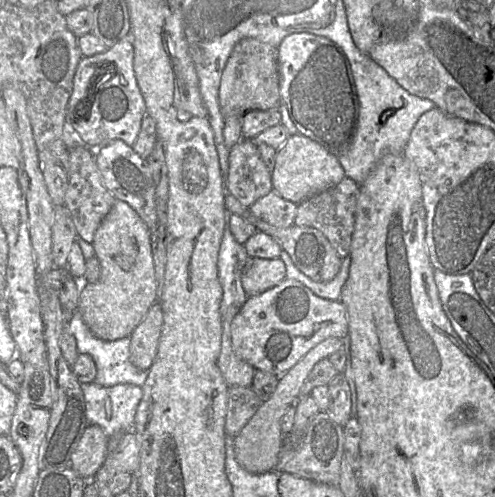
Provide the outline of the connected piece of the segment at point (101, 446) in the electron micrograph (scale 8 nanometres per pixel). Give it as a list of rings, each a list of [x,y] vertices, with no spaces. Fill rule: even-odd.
[[[90,424],[72,454],[70,467],[85,480],[93,479],[106,461],[108,440],[100,426]]]

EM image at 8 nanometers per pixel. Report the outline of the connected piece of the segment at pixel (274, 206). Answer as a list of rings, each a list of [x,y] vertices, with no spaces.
[[[272,189],[249,206],[249,210],[255,217],[273,226],[287,228],[294,224],[297,204],[284,199]]]

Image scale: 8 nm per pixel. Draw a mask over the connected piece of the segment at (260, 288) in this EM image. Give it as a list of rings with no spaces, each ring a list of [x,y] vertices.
[[[249,257],[241,273],[241,283],[249,297],[263,293],[285,278],[285,264],[279,257]]]

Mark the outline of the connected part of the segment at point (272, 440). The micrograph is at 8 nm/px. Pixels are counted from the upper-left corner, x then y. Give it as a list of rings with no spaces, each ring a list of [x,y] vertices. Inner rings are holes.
[[[329,337],[310,349],[292,368],[279,377],[275,391],[265,400],[242,430],[234,437],[235,458],[239,465],[253,474],[262,474],[277,467],[279,454],[284,443],[281,430],[281,418],[299,398],[299,392],[314,365],[323,358],[328,358],[336,351],[343,349],[340,338]]]

